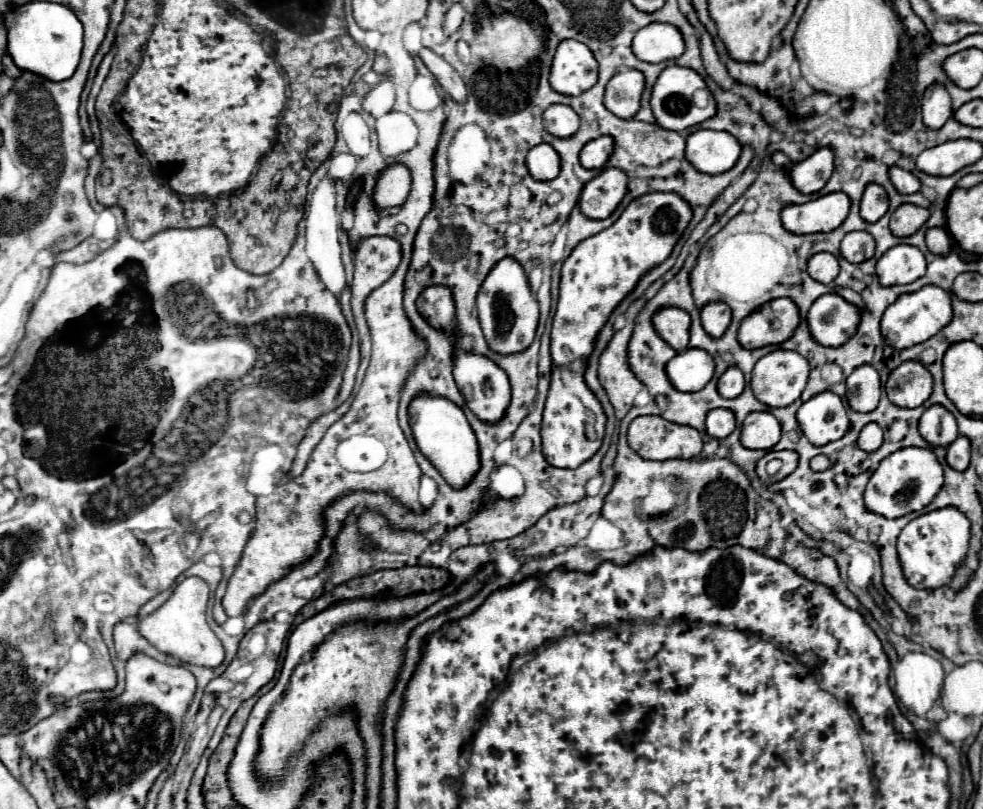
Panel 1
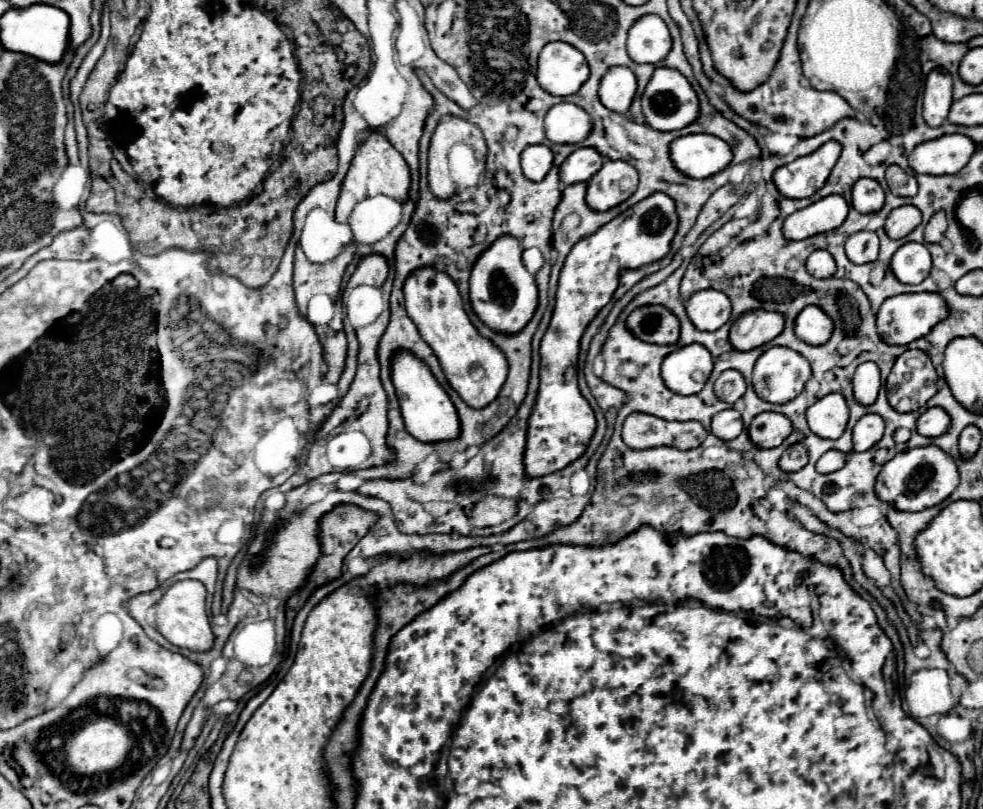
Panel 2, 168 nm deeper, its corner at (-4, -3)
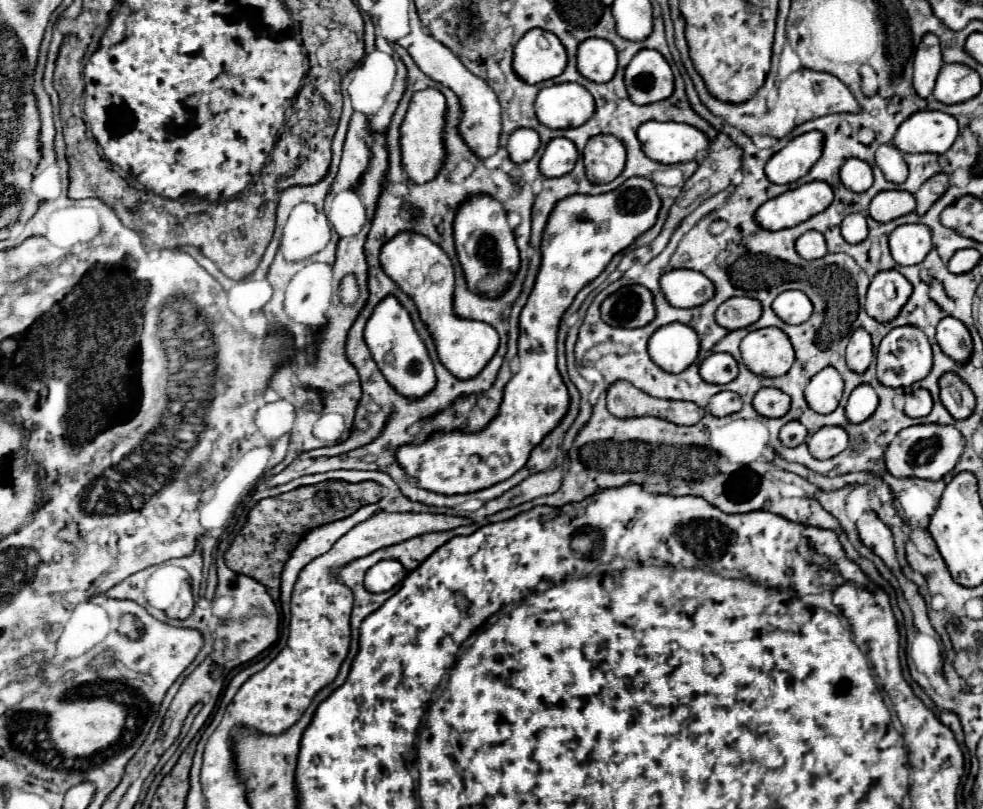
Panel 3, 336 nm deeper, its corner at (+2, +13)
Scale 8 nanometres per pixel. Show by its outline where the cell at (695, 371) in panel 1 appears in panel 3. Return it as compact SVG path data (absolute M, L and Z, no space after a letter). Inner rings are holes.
M667 324L649 338L649 356L665 372L683 372L699 356L699 336L687 324Z

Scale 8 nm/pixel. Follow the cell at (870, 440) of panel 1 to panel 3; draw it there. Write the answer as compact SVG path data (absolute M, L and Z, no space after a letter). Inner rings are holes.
M867 384L857 386L849 396L845 416L851 424L861 424L877 410L877 404L879 404L879 398L871 386Z

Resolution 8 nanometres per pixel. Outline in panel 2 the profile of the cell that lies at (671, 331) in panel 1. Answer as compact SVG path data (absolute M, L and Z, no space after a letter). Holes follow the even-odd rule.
M641 306L627 316L627 330L651 344L675 344L679 338L679 320L665 306Z

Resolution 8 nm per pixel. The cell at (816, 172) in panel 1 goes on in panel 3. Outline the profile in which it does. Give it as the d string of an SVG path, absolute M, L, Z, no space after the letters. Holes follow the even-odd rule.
M817 130L793 138L783 150L773 154L765 166L765 174L773 184L789 184L805 176L823 154L825 136Z

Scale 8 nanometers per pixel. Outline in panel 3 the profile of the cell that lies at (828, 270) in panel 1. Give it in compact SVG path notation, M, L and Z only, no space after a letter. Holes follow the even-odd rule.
M809 230L805 232L797 244L795 244L797 252L801 258L805 260L815 260L815 258L823 258L827 254L827 246L825 246L825 238L821 232L817 230Z

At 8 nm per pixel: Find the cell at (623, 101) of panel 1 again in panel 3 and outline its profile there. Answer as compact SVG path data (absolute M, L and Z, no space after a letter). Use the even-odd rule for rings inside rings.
M589 38L579 44L577 68L587 80L609 82L617 72L617 50L607 40Z

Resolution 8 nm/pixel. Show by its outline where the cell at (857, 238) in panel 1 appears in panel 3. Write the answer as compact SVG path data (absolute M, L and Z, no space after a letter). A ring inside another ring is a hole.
M849 214L841 222L841 234L849 244L859 244L867 238L867 218L863 214Z

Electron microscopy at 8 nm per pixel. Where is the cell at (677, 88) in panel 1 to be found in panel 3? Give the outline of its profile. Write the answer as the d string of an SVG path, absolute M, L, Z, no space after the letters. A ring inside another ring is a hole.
M641 50L625 70L625 84L633 104L645 106L667 100L675 92L673 70L657 50Z

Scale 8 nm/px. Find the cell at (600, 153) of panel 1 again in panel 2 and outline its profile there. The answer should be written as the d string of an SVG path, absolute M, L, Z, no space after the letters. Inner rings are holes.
M577 148L559 166L559 180L567 186L587 182L603 164L603 156L593 148Z

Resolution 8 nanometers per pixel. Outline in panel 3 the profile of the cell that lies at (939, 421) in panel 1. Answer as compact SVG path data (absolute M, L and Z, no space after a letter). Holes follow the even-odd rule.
M923 388L913 390L911 394L905 396L905 414L911 418L923 418L931 412L931 408L933 408L933 398Z

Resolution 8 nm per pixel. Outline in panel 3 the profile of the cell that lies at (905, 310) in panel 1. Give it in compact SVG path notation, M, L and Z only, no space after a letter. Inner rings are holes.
M897 270L879 272L867 290L867 314L877 322L889 322L899 316L901 308L909 302L913 284Z

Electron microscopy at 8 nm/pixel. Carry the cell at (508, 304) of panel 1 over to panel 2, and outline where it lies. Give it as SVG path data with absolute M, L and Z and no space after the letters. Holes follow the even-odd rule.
M503 234L479 254L471 268L469 296L473 310L495 332L515 334L523 330L537 308L537 284L521 262L521 252L521 240L511 234Z

